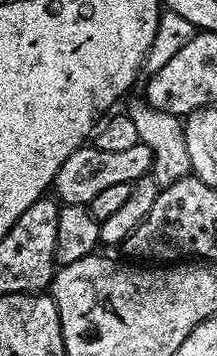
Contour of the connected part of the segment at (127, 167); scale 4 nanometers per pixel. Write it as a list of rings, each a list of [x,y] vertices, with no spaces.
[[[142,142],[128,147],[125,151],[100,151],[93,145],[85,145],[61,164],[60,170],[54,176],[52,191],[61,204],[88,205],[105,188],[126,182],[134,184],[147,176],[153,170],[153,166],[152,149]]]

